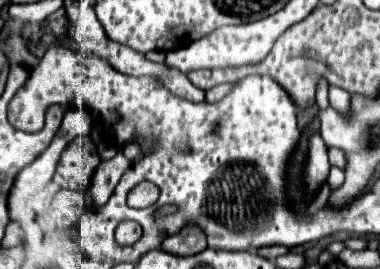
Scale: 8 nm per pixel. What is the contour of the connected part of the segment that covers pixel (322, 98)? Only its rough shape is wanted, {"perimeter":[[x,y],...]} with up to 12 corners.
{"perimeter":[[321,79],[316,91],[316,103],[321,109],[329,106],[328,88]]}

